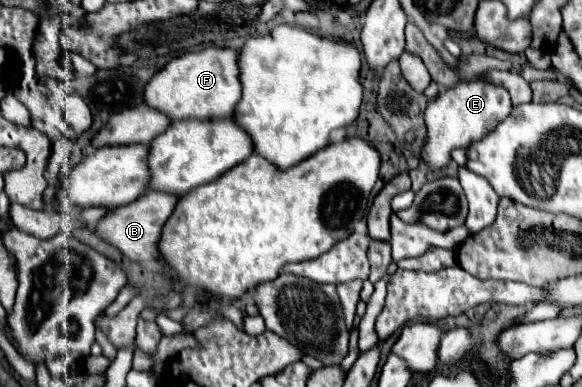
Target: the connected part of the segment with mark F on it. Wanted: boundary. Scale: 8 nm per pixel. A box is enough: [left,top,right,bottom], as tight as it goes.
[145,47,241,121]

